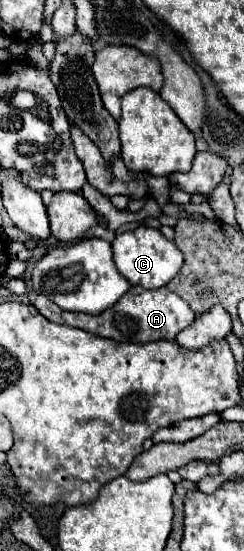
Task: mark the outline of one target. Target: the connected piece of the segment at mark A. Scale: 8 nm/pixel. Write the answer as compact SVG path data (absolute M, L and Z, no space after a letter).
M131 286L129 294L125 294L111 310L105 310L99 316L89 314L77 314L77 312L65 312L57 304L49 302L43 294L29 292L31 304L51 322L65 324L73 328L81 328L85 332L91 332L95 336L111 338L117 342L133 342L133 344L145 344L155 340L175 340L175 336L191 326L195 322L195 312L171 290L157 288L157 290L145 290L141 286Z

